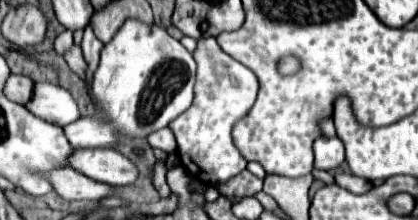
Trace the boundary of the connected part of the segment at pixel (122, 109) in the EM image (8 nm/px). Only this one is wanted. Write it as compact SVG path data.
M126 19L110 43L102 49L102 63L94 73L94 97L102 105L98 117L78 119L64 127L72 147L114 147L116 135L136 139L168 127L172 119L184 113L194 99L196 63L192 53L160 25L146 25L138 19Z

